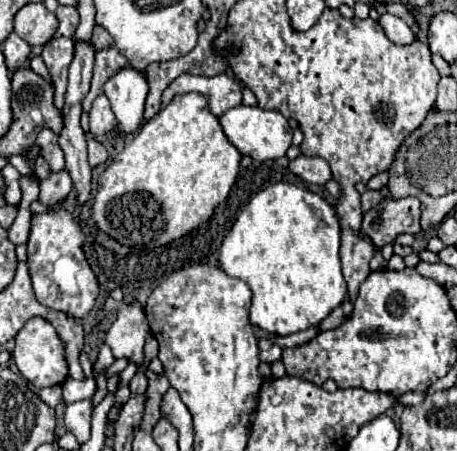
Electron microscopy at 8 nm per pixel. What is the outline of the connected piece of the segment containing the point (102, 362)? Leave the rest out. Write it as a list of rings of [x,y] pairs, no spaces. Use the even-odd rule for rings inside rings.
[[[102,345],[98,357],[96,357],[94,365],[92,365],[92,377],[96,379],[100,373],[106,373],[106,369],[108,369],[112,363],[114,363],[114,357],[112,357],[110,347],[108,347],[108,345]]]

